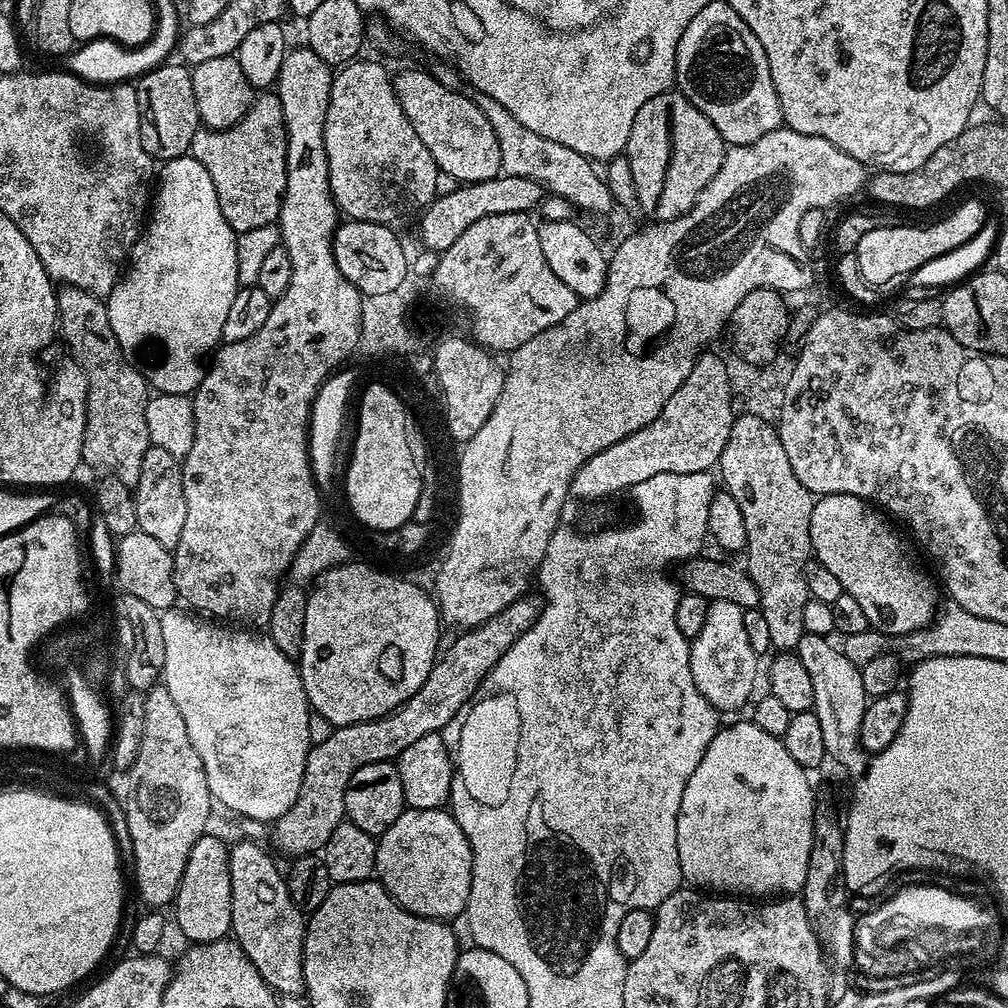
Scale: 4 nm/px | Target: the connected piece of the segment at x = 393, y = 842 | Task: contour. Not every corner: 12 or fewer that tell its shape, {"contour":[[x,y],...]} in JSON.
{"contour":[[405,807],[377,839],[407,912],[468,906],[472,847],[451,811]]}

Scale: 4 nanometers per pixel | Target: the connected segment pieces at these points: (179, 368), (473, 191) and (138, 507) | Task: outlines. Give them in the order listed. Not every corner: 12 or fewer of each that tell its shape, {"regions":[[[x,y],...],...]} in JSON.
{"regions":[[[206,166],[158,172],[106,303],[149,385],[188,398],[241,287]],[[536,180],[460,184],[423,209],[420,240],[442,254],[478,218],[531,213]],[[149,446],[134,486],[136,527],[170,550],[186,526],[184,469]]]}

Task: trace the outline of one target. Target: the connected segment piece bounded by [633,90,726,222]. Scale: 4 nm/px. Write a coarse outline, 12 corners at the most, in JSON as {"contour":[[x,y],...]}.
{"contour":[[679,91],[672,168],[635,168],[639,211],[663,222],[691,210],[724,161],[714,122]]}

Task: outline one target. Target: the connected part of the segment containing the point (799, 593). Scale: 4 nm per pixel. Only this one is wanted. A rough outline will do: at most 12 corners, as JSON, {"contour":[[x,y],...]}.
{"contour":[[730,426],[718,471],[746,522],[746,571],[772,648],[810,599],[814,494],[779,431]]}

